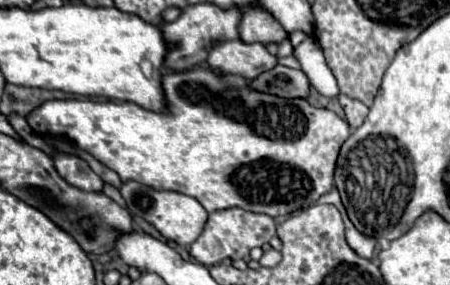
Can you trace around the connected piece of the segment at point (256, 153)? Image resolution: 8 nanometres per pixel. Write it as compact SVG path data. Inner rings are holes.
M194 68L194 70L186 70L186 72L172 72L166 74L162 78L170 78L170 88L164 90L164 100L166 100L166 110L164 112L152 112L152 110L144 110L142 106L134 104L134 102L110 102L110 100L76 100L76 98L68 98L68 100L48 100L44 104L40 104L38 108L34 108L26 120L30 124L30 128L34 130L34 134L38 136L66 136L68 140L72 140L78 148L86 150L88 154L92 154L98 162L102 162L104 166L108 166L110 170L114 170L122 182L128 180L136 180L140 184L146 184L154 190L174 190L186 196L196 198L208 212L216 212L216 210L224 210L224 208L242 208L242 210L250 210L256 214L268 214L272 218L276 216L286 216L292 214L300 208L308 208L312 206L322 194L330 192L334 186L334 166L336 166L336 158L340 152L340 146L344 144L344 140L350 136L350 126L346 120L342 120L340 116L336 116L332 110L328 108L318 108L312 106L308 100L304 98L280 98L274 94L266 94L266 92L258 92L254 88L250 88L250 80L236 76L236 74L220 74L212 68Z

